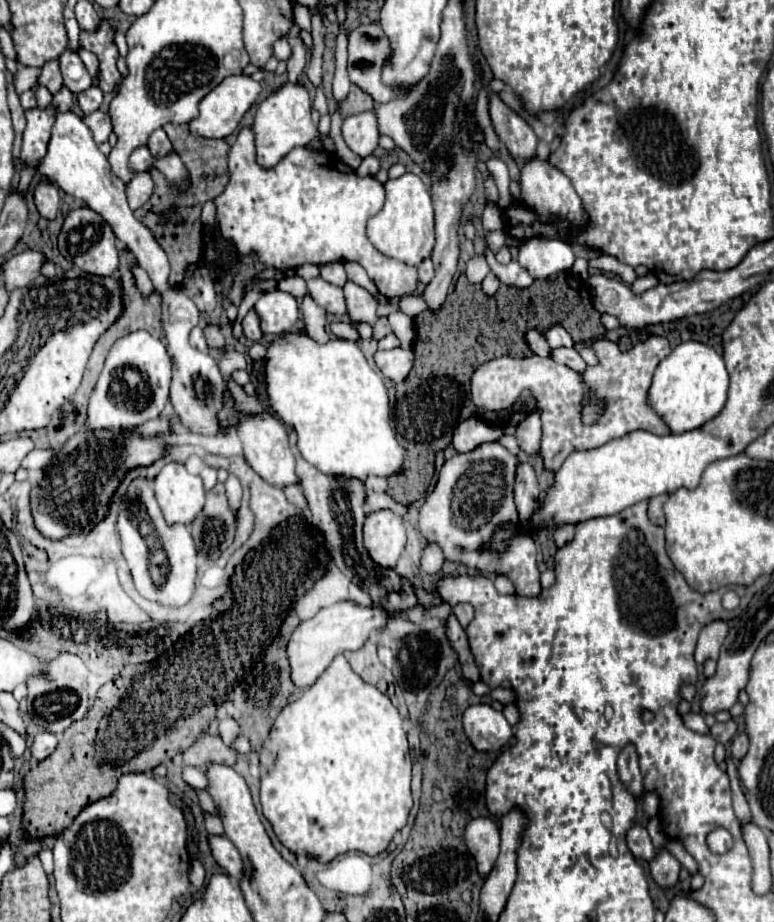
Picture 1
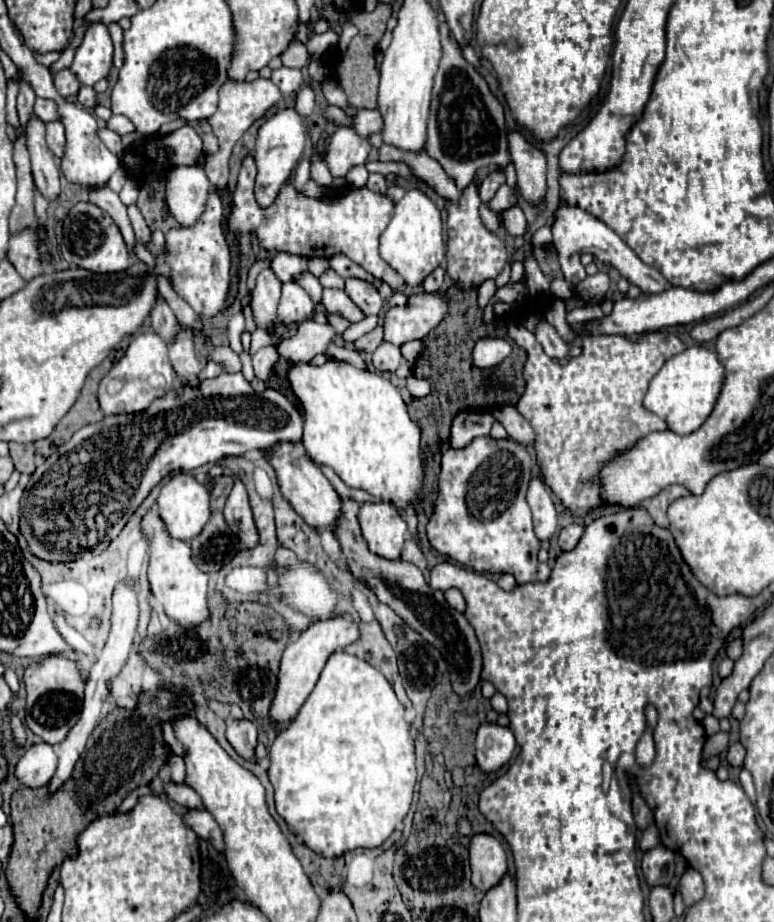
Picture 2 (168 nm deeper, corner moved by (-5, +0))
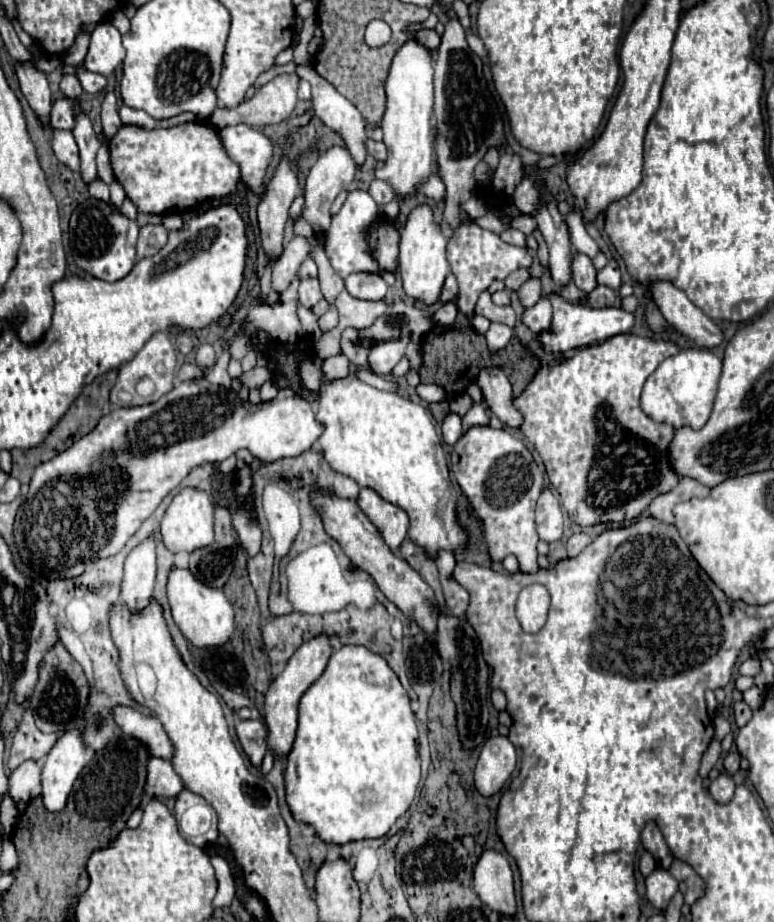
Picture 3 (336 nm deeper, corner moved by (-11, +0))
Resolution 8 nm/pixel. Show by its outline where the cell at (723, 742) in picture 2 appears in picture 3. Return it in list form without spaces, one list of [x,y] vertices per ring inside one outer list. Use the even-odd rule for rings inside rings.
[[[714,738],[714,740],[710,742],[710,746],[708,746],[708,750],[706,750],[704,756],[702,756],[702,766],[700,766],[700,774],[702,774],[702,778],[708,776],[708,772],[712,770],[712,766],[716,764],[716,760],[720,758],[720,752],[722,752],[720,742]]]

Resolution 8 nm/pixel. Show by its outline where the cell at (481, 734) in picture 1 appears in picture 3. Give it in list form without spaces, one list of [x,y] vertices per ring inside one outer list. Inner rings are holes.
[[[492,736],[484,742],[480,752],[474,780],[484,796],[496,794],[516,768],[516,748],[506,736]]]

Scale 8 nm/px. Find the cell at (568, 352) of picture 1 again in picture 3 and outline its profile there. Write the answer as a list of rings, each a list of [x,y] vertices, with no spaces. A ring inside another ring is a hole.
[[[540,298],[532,308],[526,308],[522,314],[522,322],[536,334],[550,330],[552,324],[552,304],[546,298]]]

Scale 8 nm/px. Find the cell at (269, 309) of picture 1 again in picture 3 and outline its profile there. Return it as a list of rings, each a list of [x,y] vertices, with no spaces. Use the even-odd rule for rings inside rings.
[[[314,278],[302,280],[302,282],[300,282],[300,288],[298,288],[298,298],[300,298],[300,304],[302,304],[302,306],[314,308],[314,306],[324,298],[322,292],[320,292],[318,280],[314,280]]]

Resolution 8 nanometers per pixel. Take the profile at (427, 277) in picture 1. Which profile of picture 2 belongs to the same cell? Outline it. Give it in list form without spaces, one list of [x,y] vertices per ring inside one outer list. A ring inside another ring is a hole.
[[[436,268],[426,280],[424,280],[424,290],[426,292],[440,292],[442,290],[442,284],[444,284],[444,270],[442,268]]]

